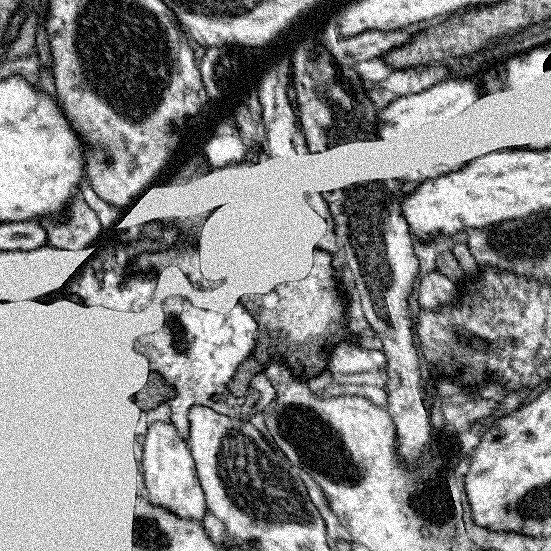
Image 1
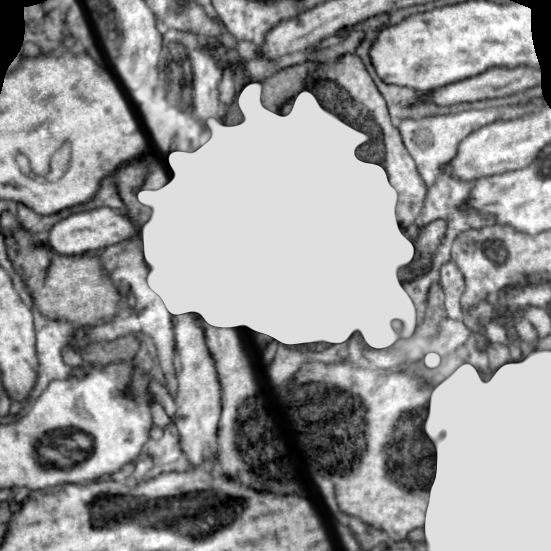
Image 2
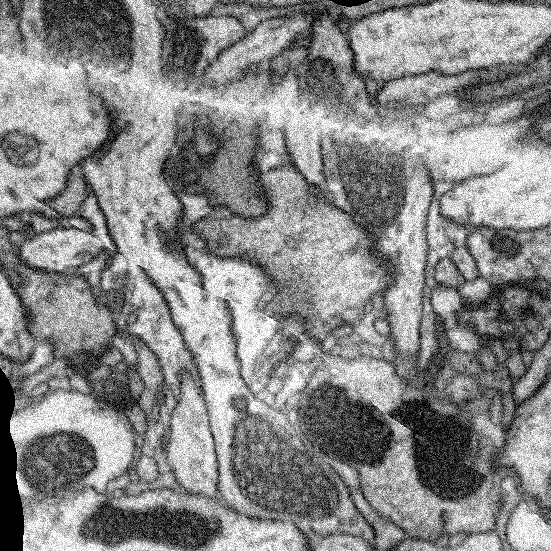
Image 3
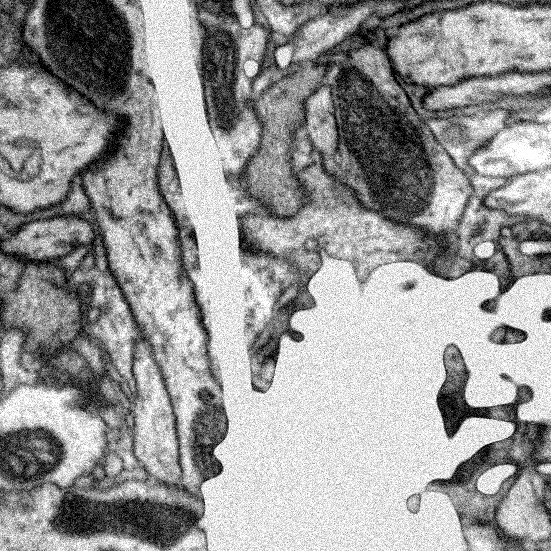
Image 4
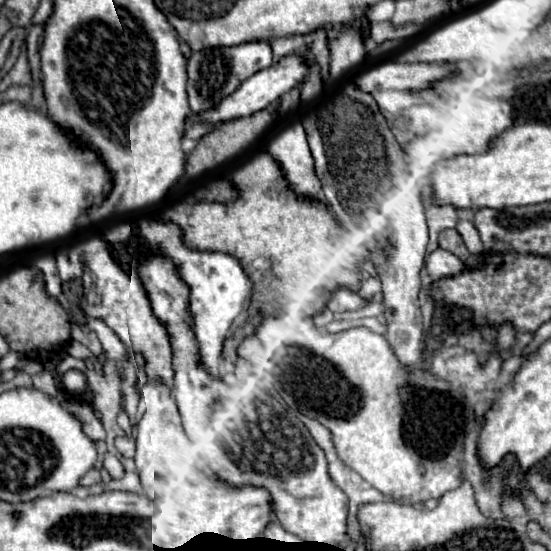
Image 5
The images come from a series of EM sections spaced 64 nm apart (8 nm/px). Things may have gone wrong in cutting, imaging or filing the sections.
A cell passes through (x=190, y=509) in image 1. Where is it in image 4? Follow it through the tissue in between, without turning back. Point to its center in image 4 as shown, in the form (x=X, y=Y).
(x=156, y=447)

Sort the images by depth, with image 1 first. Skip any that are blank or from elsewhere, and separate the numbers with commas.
1, 5, 3, 4, 2

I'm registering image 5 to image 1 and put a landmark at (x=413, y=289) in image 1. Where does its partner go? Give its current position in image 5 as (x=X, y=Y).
(x=419, y=260)

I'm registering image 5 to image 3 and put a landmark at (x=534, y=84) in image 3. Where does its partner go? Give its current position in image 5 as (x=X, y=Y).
(x=550, y=58)

